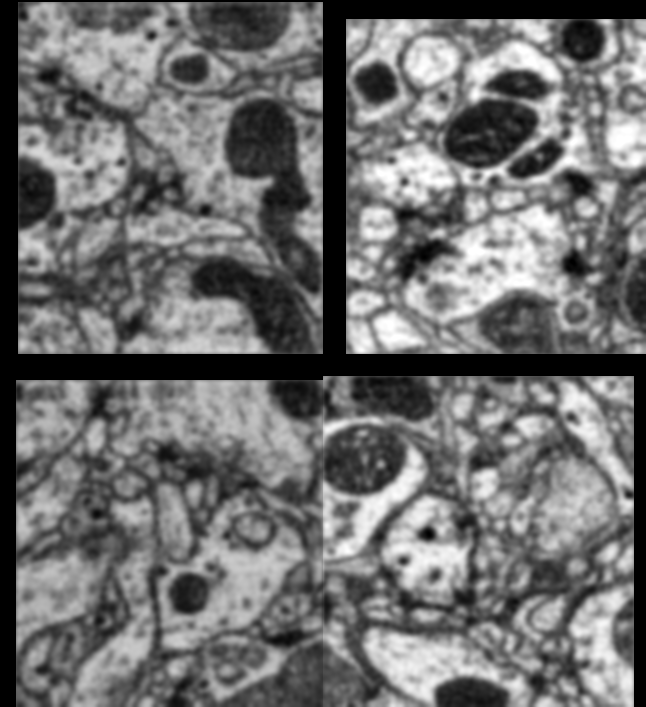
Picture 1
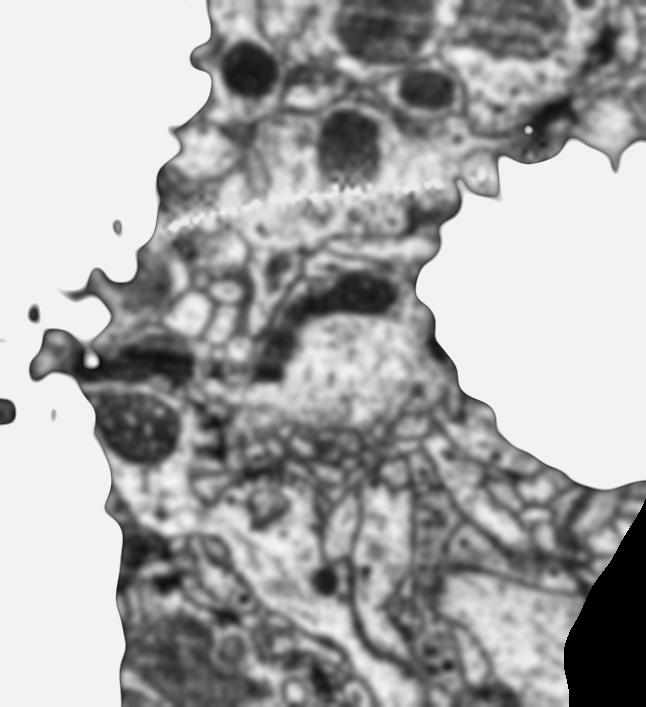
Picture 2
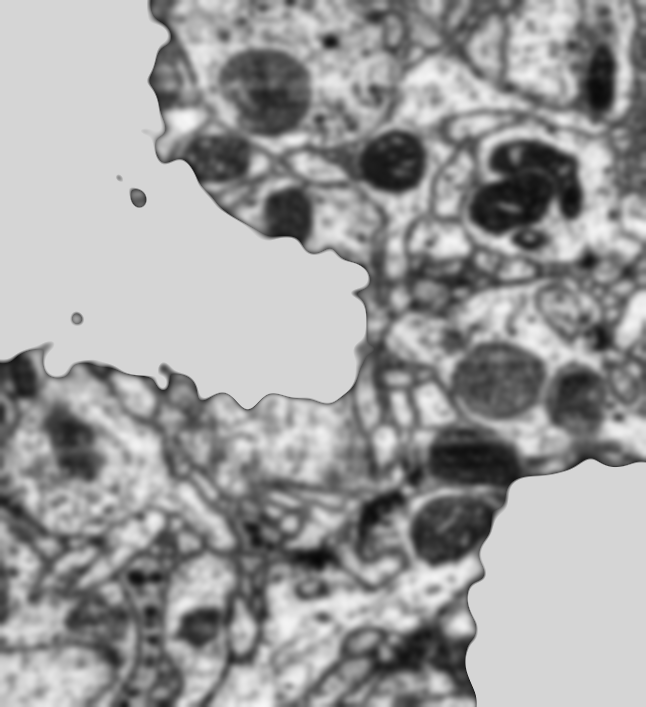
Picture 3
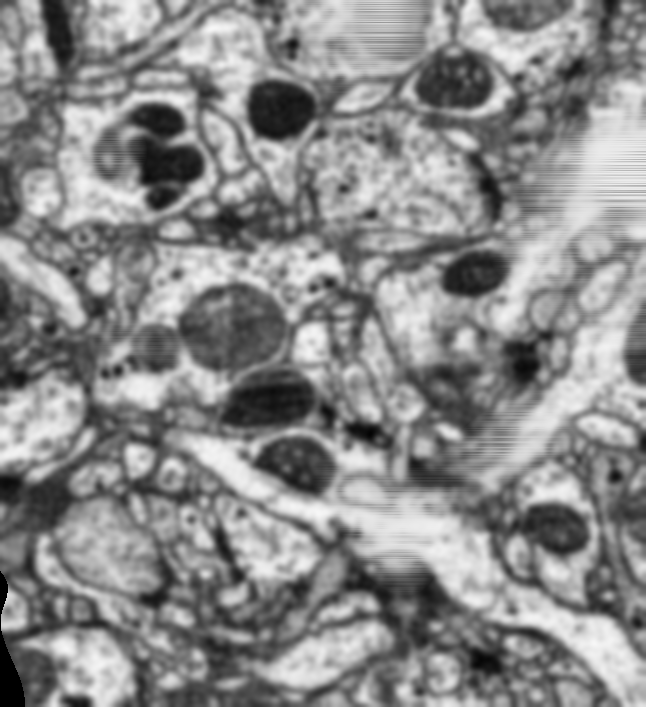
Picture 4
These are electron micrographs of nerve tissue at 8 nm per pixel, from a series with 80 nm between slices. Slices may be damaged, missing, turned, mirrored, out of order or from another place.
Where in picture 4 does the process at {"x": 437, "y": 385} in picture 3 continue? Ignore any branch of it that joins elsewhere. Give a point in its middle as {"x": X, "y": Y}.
{"x": 309, "y": 344}

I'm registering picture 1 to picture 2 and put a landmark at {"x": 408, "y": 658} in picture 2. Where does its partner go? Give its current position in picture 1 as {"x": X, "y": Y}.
{"x": 97, "y": 661}

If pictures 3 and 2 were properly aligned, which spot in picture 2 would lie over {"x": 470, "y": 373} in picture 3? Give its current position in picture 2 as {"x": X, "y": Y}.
{"x": 165, "y": 277}

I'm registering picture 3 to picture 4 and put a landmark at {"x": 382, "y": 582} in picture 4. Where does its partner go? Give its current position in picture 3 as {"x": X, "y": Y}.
{"x": 382, "y": 652}

